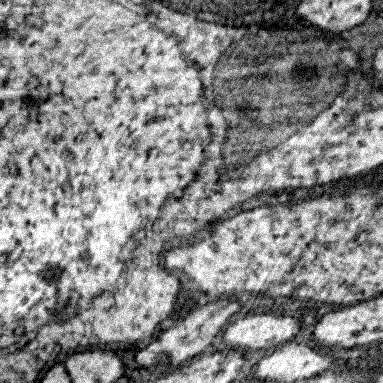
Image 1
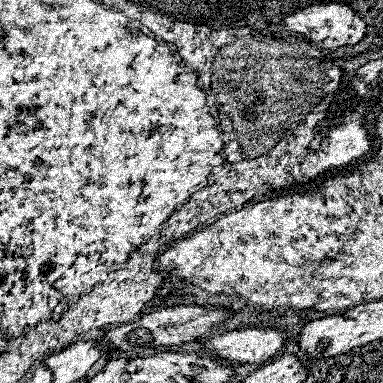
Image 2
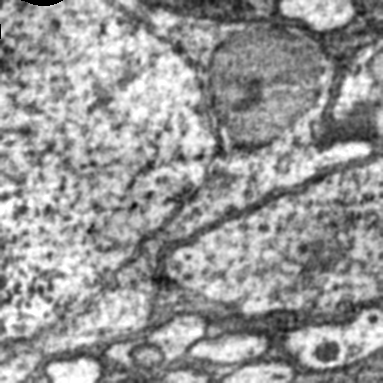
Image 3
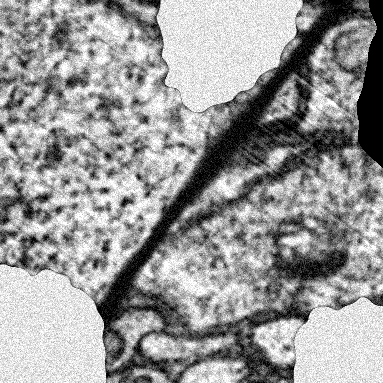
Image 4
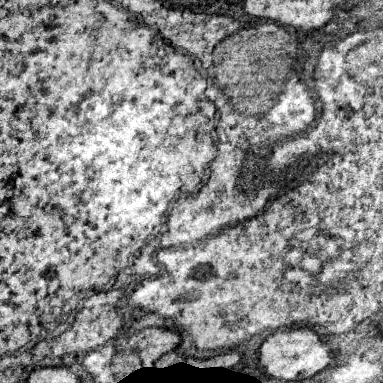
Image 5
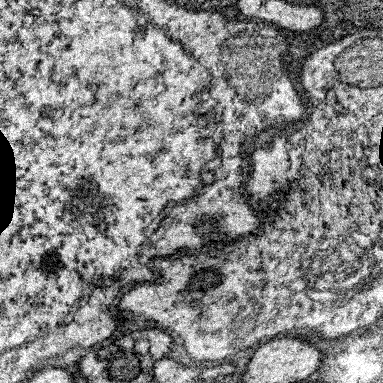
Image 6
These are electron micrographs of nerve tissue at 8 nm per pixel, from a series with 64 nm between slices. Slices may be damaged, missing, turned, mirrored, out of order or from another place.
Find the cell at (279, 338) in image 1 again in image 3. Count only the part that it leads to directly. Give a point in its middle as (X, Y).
(237, 347)

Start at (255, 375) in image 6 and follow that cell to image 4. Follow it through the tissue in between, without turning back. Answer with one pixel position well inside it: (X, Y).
(288, 342)

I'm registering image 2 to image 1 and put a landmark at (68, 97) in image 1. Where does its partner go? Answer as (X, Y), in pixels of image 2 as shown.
(67, 107)

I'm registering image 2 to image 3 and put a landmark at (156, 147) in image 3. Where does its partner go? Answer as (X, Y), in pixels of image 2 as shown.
(155, 152)

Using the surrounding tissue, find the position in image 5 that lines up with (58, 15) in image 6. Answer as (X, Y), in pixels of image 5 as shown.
(53, 23)

